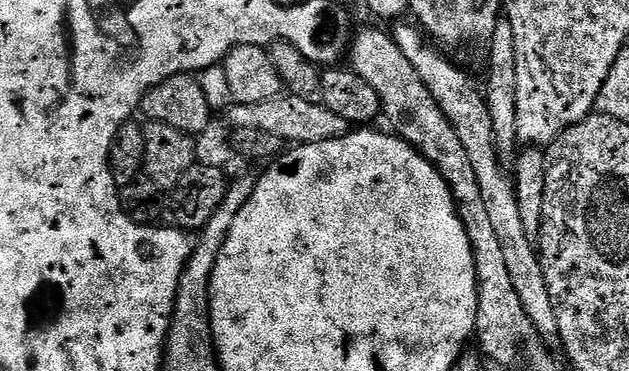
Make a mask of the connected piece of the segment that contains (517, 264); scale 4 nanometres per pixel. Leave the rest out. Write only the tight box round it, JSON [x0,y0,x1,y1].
[391,21,560,344]

